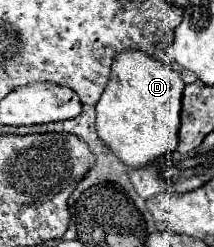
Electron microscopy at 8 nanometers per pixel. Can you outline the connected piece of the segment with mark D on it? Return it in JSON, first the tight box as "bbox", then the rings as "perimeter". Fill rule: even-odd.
{"bbox":[95,49,183,167],"perimeter":[[[125,49],[113,65],[109,83],[95,105],[97,135],[129,167],[141,167],[177,147],[177,129],[181,121],[183,79],[165,63],[145,51]]]}

